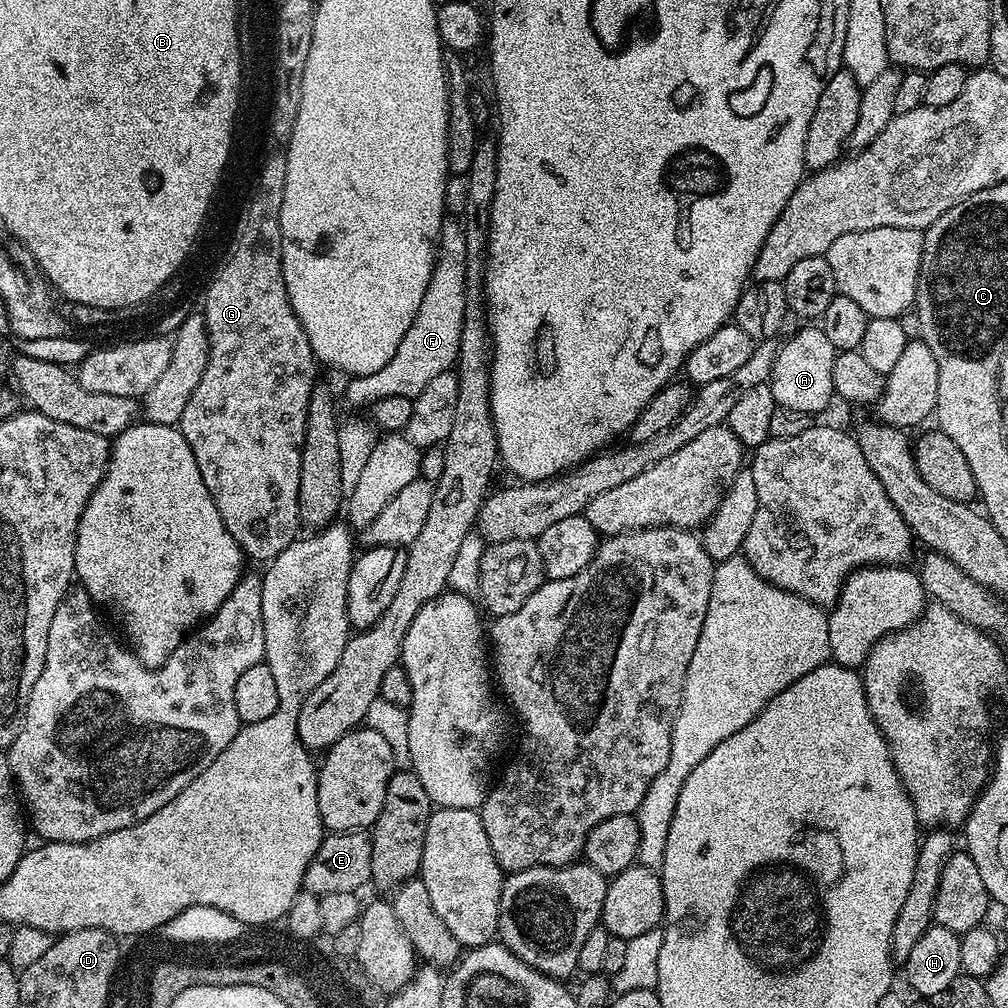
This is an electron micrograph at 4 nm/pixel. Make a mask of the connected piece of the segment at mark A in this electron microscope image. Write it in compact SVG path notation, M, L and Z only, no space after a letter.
M819 326L800 327L804 328L798 329L788 341L783 341L780 344L780 353L774 362L774 370L770 381L772 393L777 404L790 406L793 410L819 414L819 412L827 410L828 403L834 400L836 396L836 391L834 390L834 362L838 353L834 346L830 346L830 338L826 338L823 328Z

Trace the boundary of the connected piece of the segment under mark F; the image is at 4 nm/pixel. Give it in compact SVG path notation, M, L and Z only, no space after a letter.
M446 218L440 225L436 263L414 322L386 366L374 374L351 377L346 382L346 394L352 403L374 404L386 397L415 398L431 378L449 371L455 365L459 357L461 326L464 324L467 275L468 251L463 225L457 219Z

